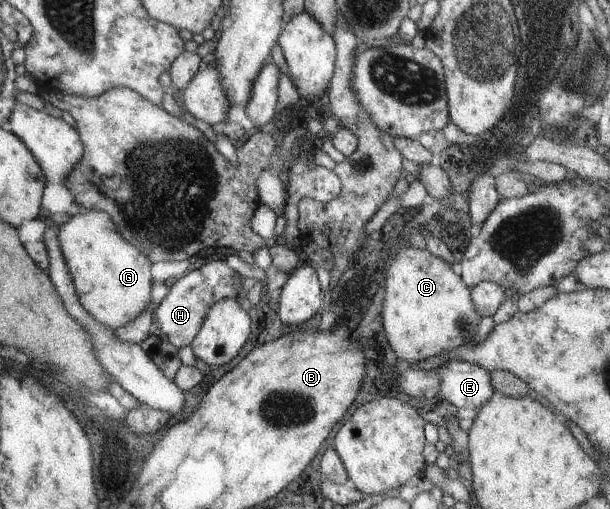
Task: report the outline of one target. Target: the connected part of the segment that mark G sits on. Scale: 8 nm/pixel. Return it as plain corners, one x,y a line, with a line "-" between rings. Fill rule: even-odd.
103,211
84,212
71,215
71,218
59,226
59,246
65,256
65,262
73,276
73,284
81,306
103,326
116,328
125,326
129,320
134,320
143,313
147,304
151,302
151,272
149,260
131,241
125,240
124,234
119,232
111,216

